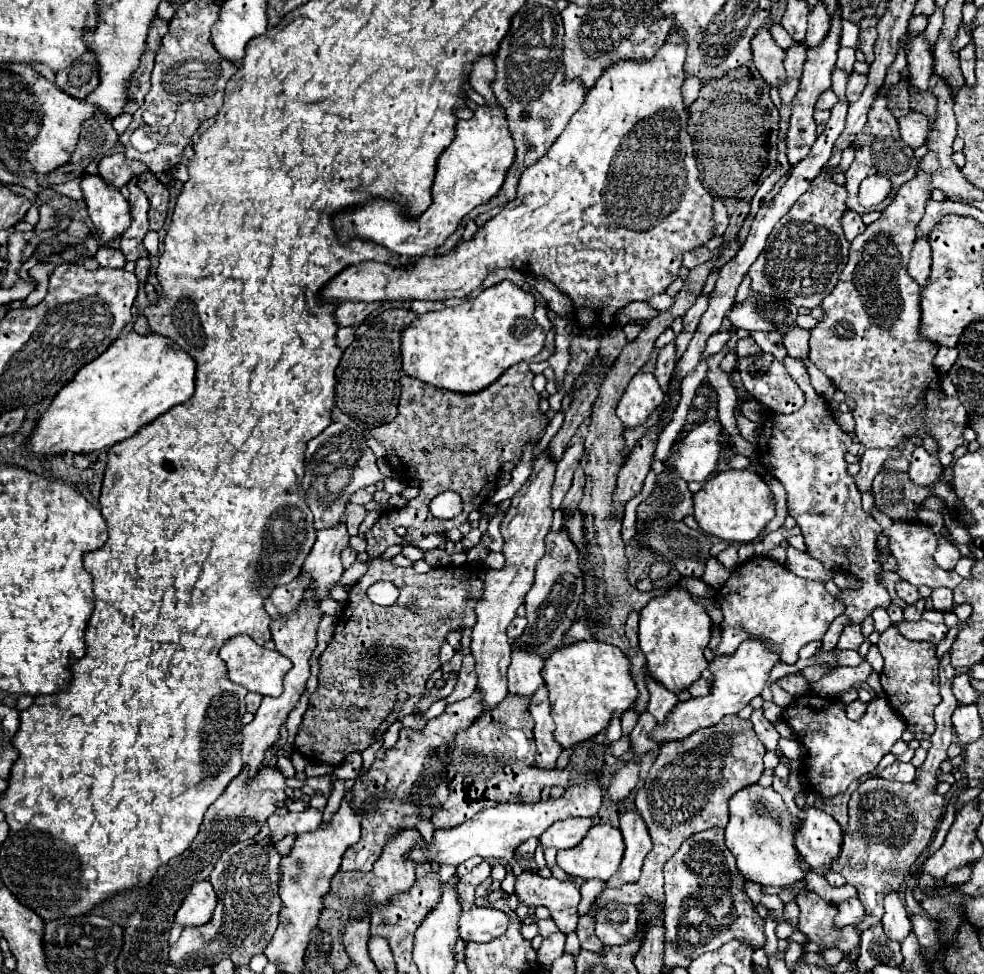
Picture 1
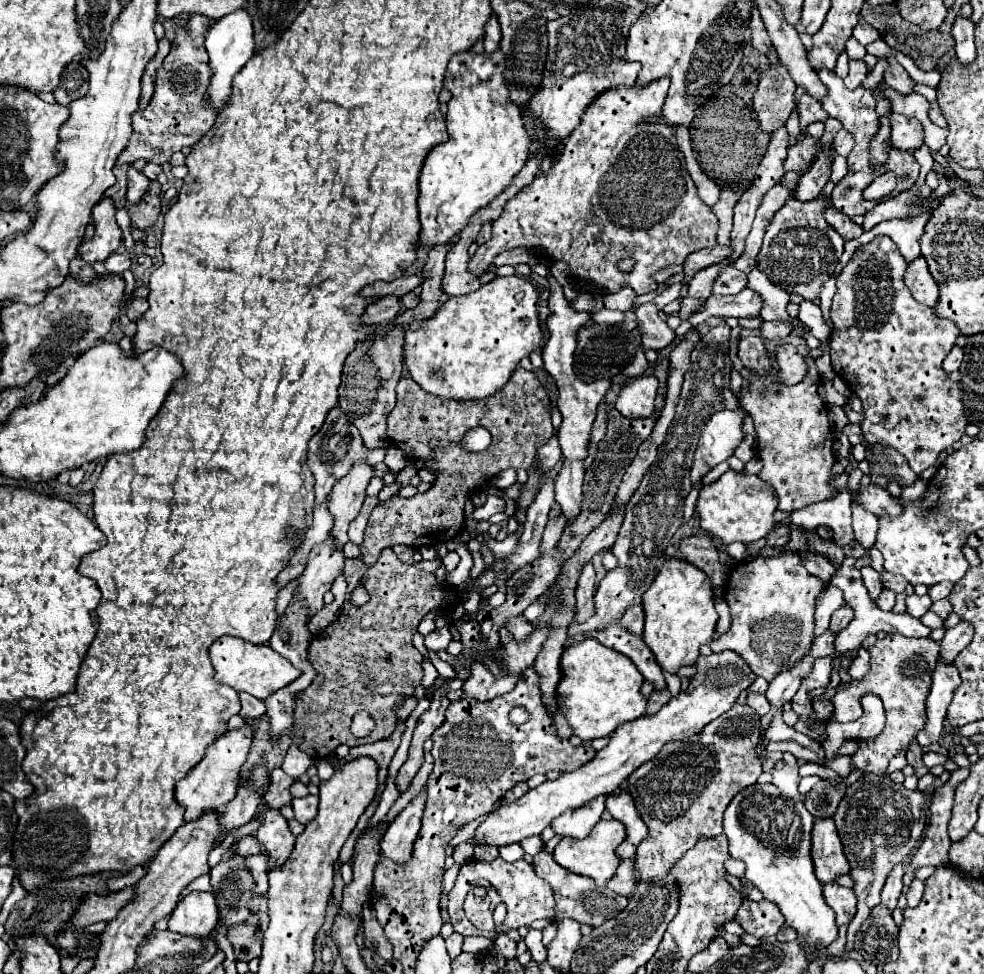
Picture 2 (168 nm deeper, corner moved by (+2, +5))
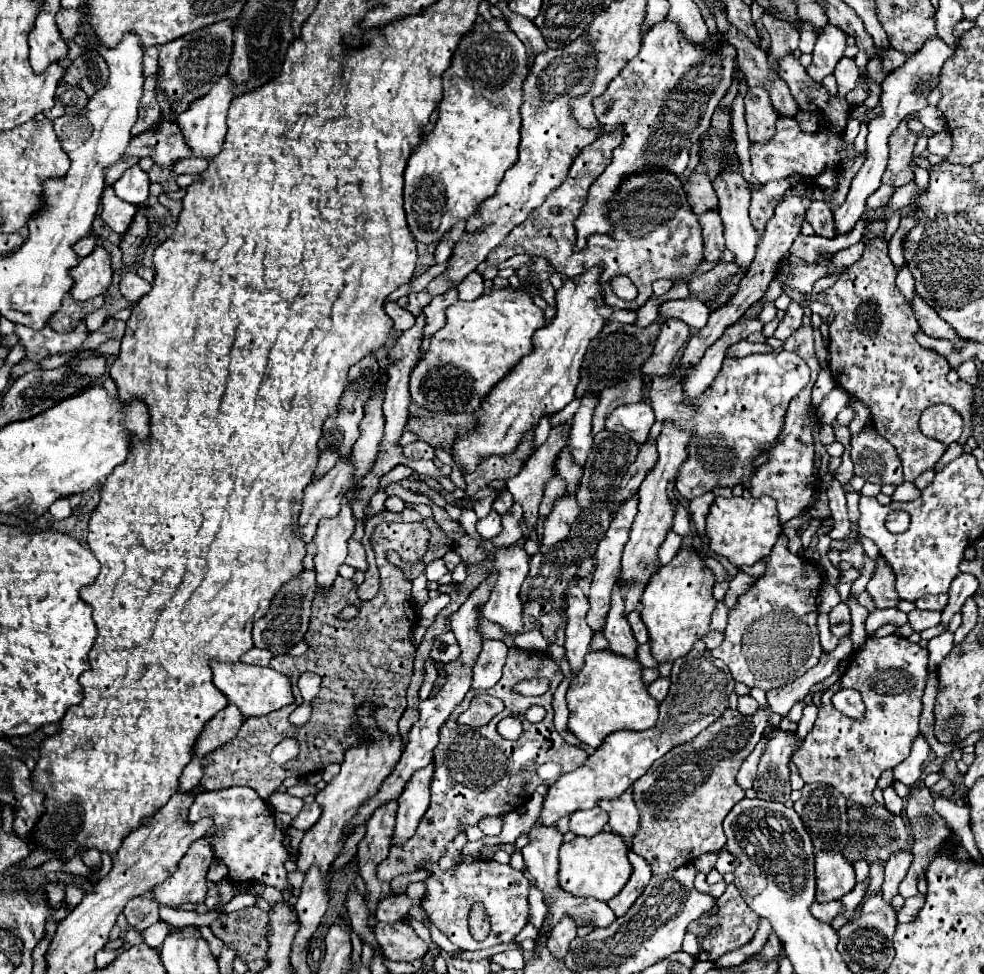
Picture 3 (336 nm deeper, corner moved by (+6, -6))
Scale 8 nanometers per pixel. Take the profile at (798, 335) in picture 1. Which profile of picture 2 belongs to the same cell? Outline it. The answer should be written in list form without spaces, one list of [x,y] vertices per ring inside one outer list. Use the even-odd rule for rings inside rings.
[[[752,265],[752,271],[746,275],[748,277],[748,289],[758,293],[762,297],[762,311],[760,317],[764,321],[792,321],[794,323],[794,335],[804,335],[802,333],[802,323],[798,319],[792,319],[786,313],[786,303],[790,301],[790,293],[776,287],[760,269],[758,265]]]

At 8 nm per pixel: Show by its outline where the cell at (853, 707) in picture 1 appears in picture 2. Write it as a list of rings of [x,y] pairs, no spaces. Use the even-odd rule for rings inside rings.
[[[888,633],[884,639],[878,639],[870,649],[870,671],[862,677],[862,681],[852,681],[848,687],[838,687],[836,695],[832,697],[834,711],[830,721],[856,721],[863,714],[858,705],[861,697],[866,693],[874,693],[884,701],[886,709],[886,727],[882,735],[870,739],[854,739],[858,743],[858,751],[850,755],[852,771],[860,769],[862,773],[884,775],[890,759],[900,751],[908,751],[912,739],[926,723],[926,695],[930,693],[932,671],[936,667],[936,659],[940,653],[940,645],[926,637],[926,639],[910,639],[898,633]]]

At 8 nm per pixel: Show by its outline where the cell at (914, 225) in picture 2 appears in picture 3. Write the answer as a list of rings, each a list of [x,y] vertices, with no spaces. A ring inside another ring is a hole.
[[[902,266],[900,276],[896,278],[896,286],[898,286],[900,292],[904,294],[904,298],[910,302],[910,300],[912,300],[912,294],[914,294],[914,276],[912,276],[910,268]]]

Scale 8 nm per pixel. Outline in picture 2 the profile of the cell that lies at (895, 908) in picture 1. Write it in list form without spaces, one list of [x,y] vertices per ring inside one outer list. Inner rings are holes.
[[[896,865],[890,873],[888,873],[888,879],[886,879],[886,885],[882,889],[882,903],[894,911],[896,907],[896,901],[902,893],[902,875],[904,875],[904,865]]]

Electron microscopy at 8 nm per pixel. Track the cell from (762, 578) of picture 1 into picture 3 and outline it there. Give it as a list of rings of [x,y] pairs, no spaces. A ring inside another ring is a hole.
[[[780,534],[778,542],[774,544],[774,550],[766,556],[766,572],[760,576],[748,592],[744,592],[734,608],[728,614],[728,626],[724,630],[726,638],[724,642],[712,650],[712,656],[722,660],[736,682],[742,682],[750,688],[762,688],[764,692],[774,690],[778,686],[794,682],[798,676],[802,676],[806,670],[810,670],[814,664],[818,664],[822,646],[818,642],[818,630],[816,630],[816,588],[820,590],[824,578],[820,578],[820,568],[810,562],[804,556],[796,556],[788,550],[788,536]]]

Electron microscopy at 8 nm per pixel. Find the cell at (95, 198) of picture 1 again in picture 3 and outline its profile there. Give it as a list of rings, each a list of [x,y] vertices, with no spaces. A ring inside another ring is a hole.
[[[96,246],[86,258],[82,258],[78,262],[78,266],[74,266],[70,270],[72,278],[74,278],[74,286],[72,286],[72,296],[80,302],[104,294],[112,282],[112,260],[110,260],[110,252],[104,246]]]

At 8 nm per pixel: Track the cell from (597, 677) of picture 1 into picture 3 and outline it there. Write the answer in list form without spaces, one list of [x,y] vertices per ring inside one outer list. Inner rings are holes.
[[[604,650],[586,654],[584,666],[574,676],[566,700],[570,710],[570,732],[590,748],[598,748],[612,732],[648,730],[658,720],[658,702],[648,694],[642,682],[640,662]]]

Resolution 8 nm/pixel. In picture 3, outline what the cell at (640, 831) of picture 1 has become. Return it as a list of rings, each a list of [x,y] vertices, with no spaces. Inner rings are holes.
[[[626,790],[626,794],[622,794],[622,798],[616,800],[602,800],[598,802],[598,806],[608,814],[608,826],[612,828],[614,834],[626,838],[626,842],[634,840],[634,834],[638,830],[638,810],[634,806],[632,800],[632,792]]]

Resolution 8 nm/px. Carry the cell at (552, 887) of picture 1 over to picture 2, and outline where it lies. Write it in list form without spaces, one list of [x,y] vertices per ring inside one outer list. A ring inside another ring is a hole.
[[[496,857],[494,861],[490,863],[484,863],[484,861],[470,861],[466,865],[460,867],[460,873],[456,877],[456,885],[454,889],[450,891],[448,895],[448,913],[450,913],[450,921],[452,921],[452,927],[456,933],[460,933],[462,937],[468,937],[468,935],[482,935],[482,937],[490,937],[490,939],[496,939],[500,933],[506,933],[508,929],[518,929],[522,925],[530,925],[532,921],[536,919],[550,919],[554,915],[554,897],[552,897],[552,891],[550,891],[550,885],[544,881],[544,879],[538,879],[538,875],[534,873],[532,865],[526,863],[524,859],[518,859],[514,863],[508,863],[504,861],[502,857]],[[474,879],[488,879],[490,885],[498,891],[498,895],[502,897],[502,903],[506,905],[508,913],[506,913],[506,919],[502,921],[502,925],[494,931],[474,931],[474,925],[464,925],[464,915],[462,915],[462,903],[464,903],[464,897],[468,893],[468,887]]]

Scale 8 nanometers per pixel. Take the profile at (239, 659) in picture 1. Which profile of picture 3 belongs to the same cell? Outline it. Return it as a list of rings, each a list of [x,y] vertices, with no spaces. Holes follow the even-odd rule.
[[[210,660],[210,668],[214,672],[214,684],[218,686],[218,690],[222,690],[222,694],[232,704],[236,704],[246,718],[266,716],[266,714],[280,710],[294,702],[290,680],[286,674],[282,674],[278,670],[272,670],[268,666],[250,666],[244,662],[228,664],[228,662],[218,662],[218,660]]]

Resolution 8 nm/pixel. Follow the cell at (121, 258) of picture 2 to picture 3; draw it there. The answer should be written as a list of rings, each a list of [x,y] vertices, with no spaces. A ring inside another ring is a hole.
[[[124,272],[120,274],[120,292],[126,300],[130,302],[138,302],[144,294],[150,292],[150,282],[146,282],[144,278],[140,278],[134,272]]]

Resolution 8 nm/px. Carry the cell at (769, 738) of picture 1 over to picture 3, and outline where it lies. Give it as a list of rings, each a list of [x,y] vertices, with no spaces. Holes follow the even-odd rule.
[[[740,696],[740,698],[738,698],[738,712],[750,716],[750,714],[754,714],[756,710],[758,710],[758,702],[756,702],[752,696]]]

